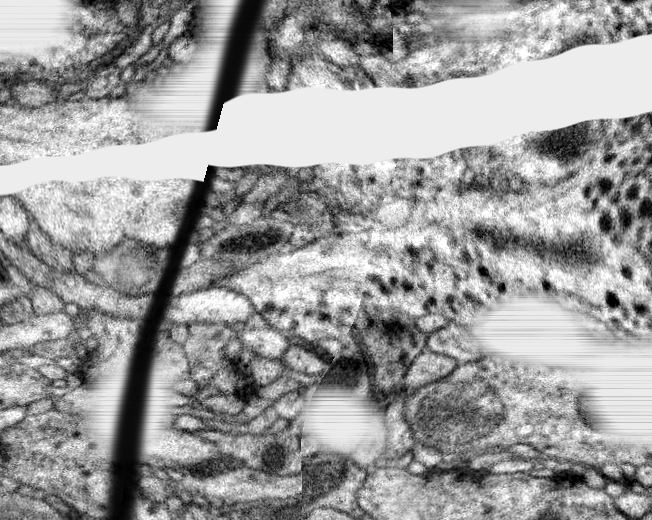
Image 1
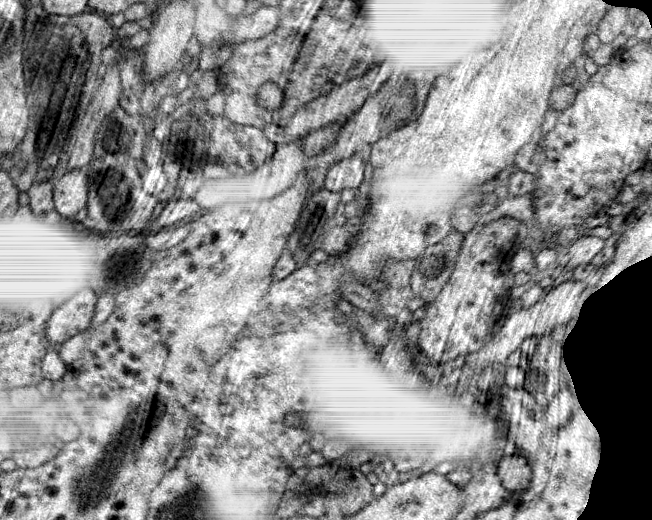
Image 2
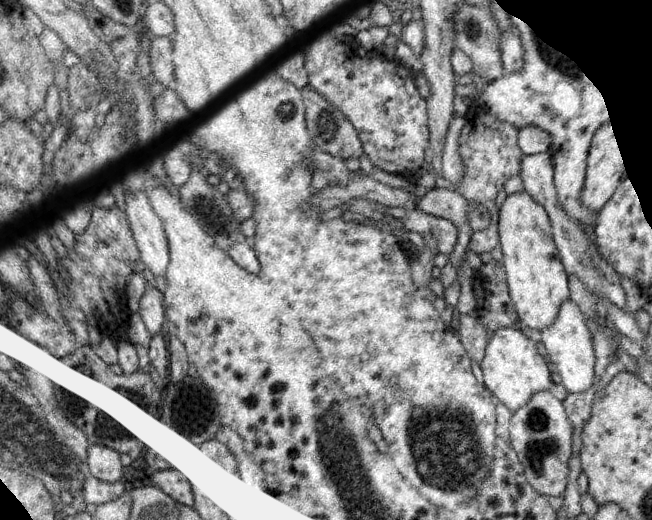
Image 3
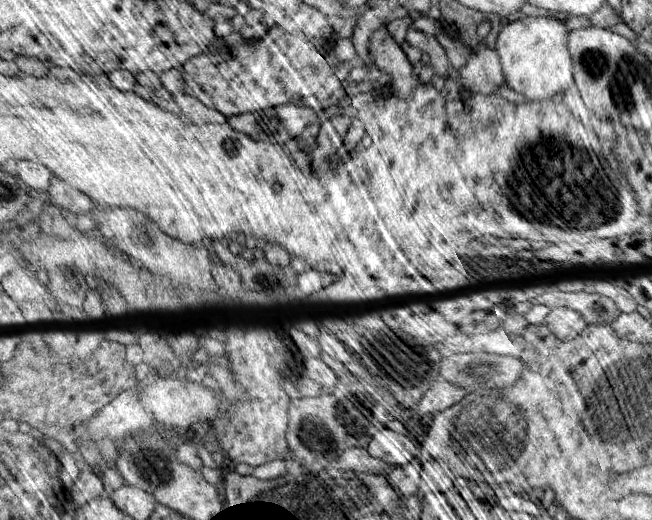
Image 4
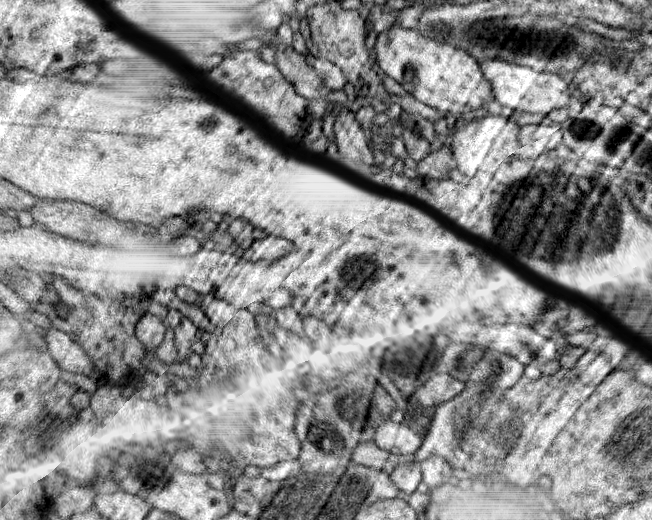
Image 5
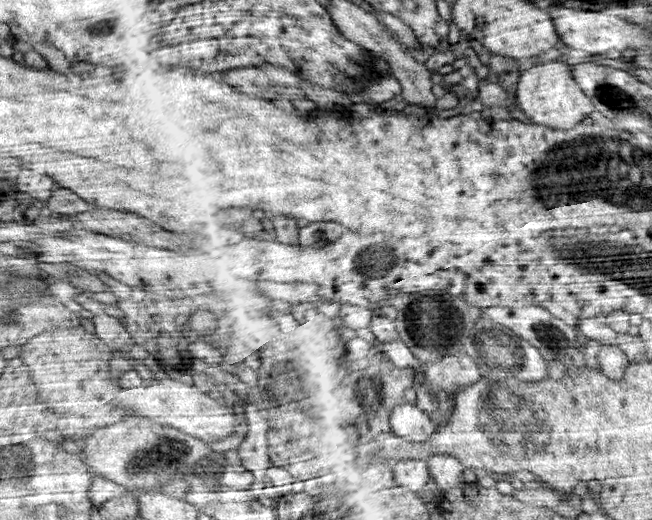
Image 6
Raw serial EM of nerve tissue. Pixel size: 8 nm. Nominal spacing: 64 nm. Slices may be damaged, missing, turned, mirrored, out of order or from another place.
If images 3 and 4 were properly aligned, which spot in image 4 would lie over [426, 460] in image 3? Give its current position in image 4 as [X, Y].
[572, 218]

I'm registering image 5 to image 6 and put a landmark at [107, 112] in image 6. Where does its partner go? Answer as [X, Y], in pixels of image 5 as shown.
[42, 112]

